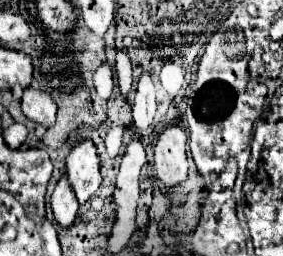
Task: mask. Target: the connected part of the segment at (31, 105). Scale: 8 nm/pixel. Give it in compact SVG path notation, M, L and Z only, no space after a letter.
M27 87L23 93L23 99L21 99L21 107L23 107L25 117L33 123L43 123L47 127L51 127L55 123L57 105L49 97L49 93L45 93L41 89Z

